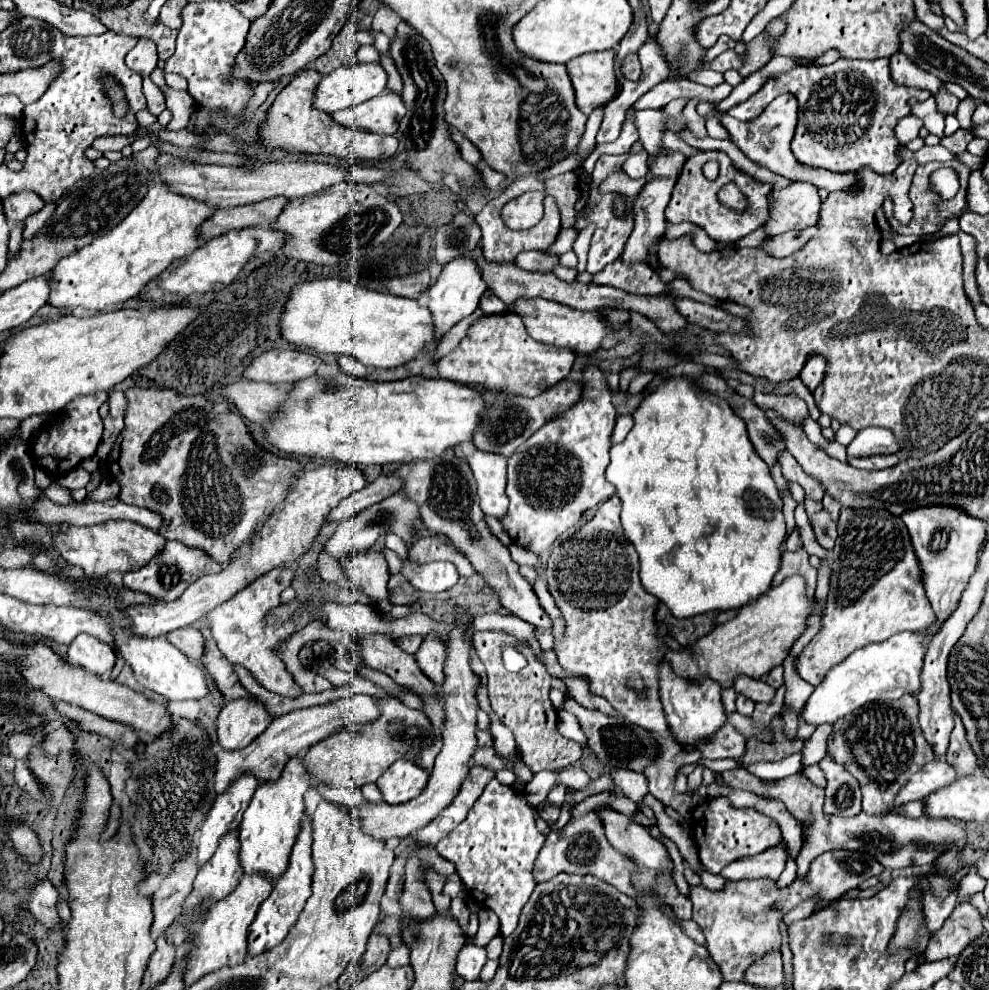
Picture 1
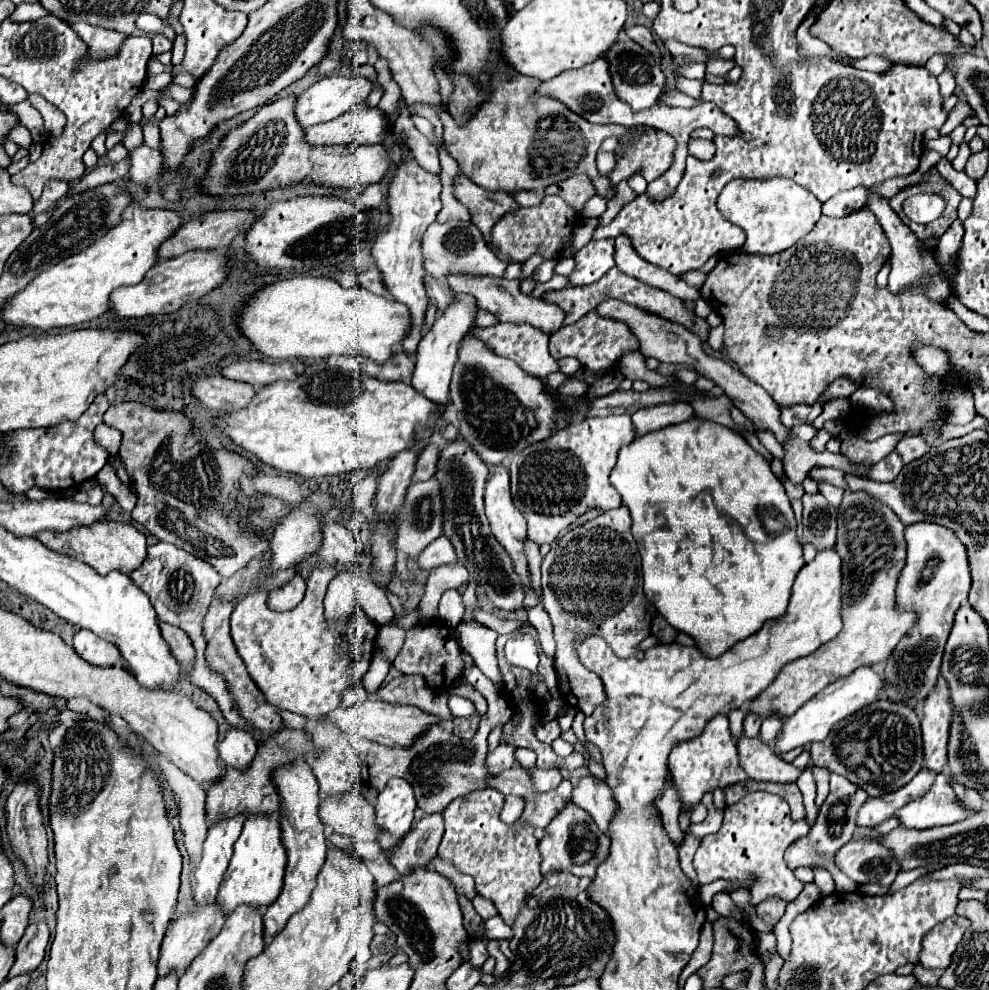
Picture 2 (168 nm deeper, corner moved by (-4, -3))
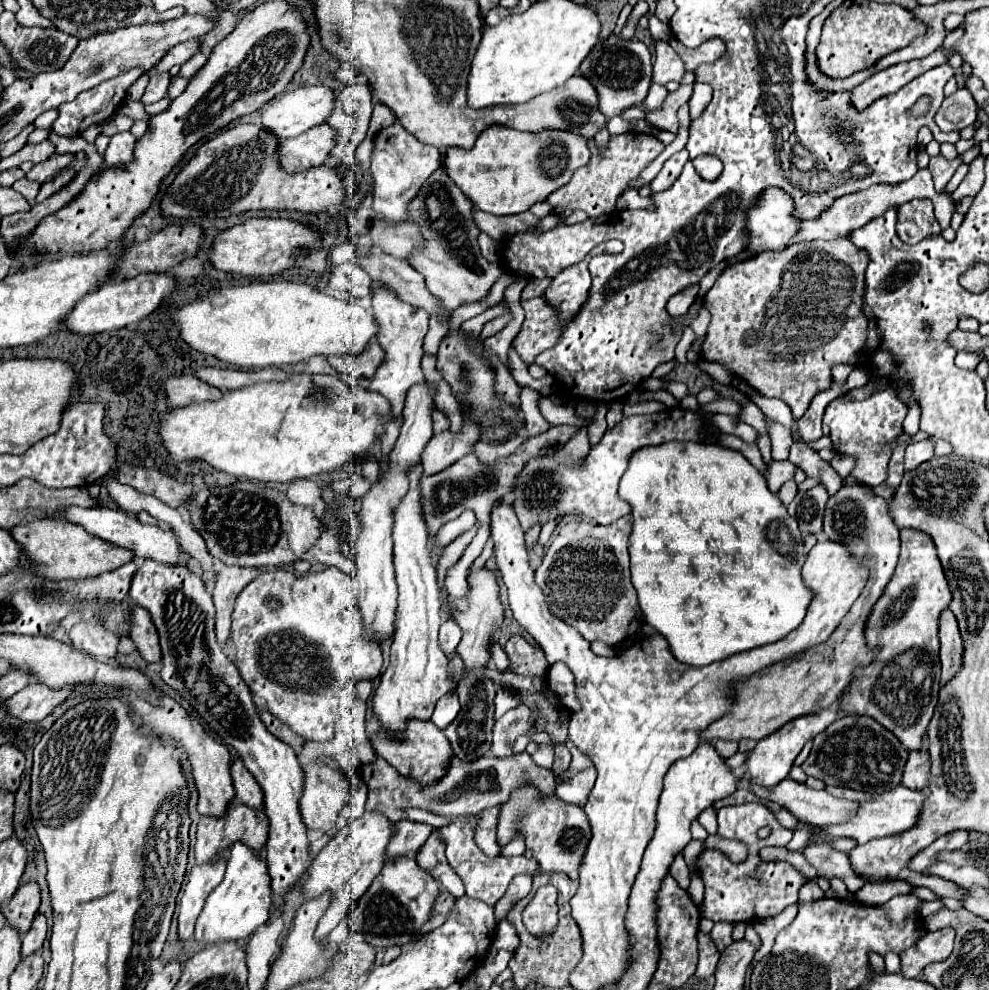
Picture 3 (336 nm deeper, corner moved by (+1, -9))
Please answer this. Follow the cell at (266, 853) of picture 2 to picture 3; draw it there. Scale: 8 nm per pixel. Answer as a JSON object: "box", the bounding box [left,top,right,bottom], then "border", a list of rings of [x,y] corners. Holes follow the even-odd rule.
{"box":[194,841,272,943],"border":[[[236,841],[230,849],[226,875],[222,883],[208,895],[206,905],[196,921],[194,939],[204,941],[204,943],[244,939],[256,927],[268,921],[270,907],[272,907],[272,887],[270,887],[266,859],[260,853],[246,847],[242,841]]]}

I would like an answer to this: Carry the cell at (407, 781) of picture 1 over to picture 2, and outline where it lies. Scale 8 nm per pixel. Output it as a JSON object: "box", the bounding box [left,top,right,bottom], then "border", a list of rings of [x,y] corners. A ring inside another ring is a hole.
{"box":[375,779,415,851],"border":[[[391,779],[379,793],[375,803],[375,825],[385,833],[379,833],[377,841],[383,851],[399,845],[403,835],[411,829],[415,795],[405,779]]]}

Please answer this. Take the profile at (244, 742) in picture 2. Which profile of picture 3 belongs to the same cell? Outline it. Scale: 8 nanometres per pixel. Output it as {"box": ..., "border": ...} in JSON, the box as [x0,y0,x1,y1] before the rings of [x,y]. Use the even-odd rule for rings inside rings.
{"box":[230,757,262,809],"border":[[[236,757],[230,765],[234,789],[236,789],[236,801],[244,803],[248,807],[258,807],[262,809],[262,789],[250,775],[250,771],[244,767],[244,761]]]}

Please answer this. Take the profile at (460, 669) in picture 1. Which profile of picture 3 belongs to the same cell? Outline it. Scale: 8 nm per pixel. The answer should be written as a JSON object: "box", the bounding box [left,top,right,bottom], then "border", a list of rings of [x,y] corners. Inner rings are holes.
{"box":[300,765,350,831],"border":[[[326,765],[306,767],[306,785],[300,799],[302,821],[308,829],[336,831],[342,809],[350,803],[350,785],[340,769]]]}

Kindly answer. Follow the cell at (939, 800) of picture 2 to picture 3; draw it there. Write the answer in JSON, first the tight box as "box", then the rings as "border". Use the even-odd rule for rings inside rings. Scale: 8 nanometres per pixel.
{"box":[826,785,928,843],"border":[[[900,785],[898,789],[892,789],[890,793],[884,793],[880,797],[876,797],[874,801],[864,801],[860,803],[860,809],[856,813],[854,819],[850,819],[848,823],[842,825],[828,825],[826,837],[830,839],[838,839],[838,837],[852,837],[858,843],[866,843],[870,839],[880,839],[880,837],[890,837],[890,835],[898,835],[904,833],[908,829],[912,829],[922,813],[922,805],[928,797],[928,791],[914,791],[914,789],[906,789],[904,785]]]}

